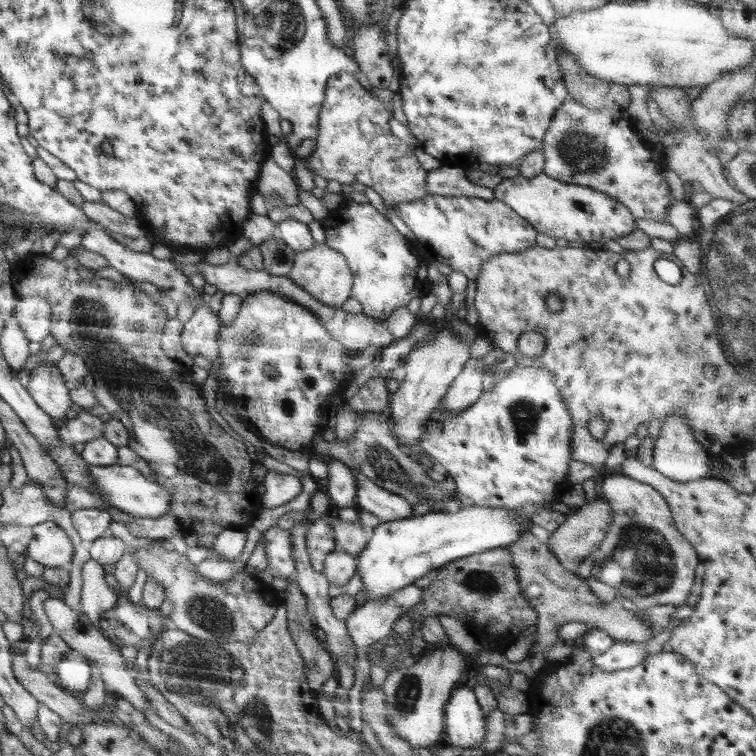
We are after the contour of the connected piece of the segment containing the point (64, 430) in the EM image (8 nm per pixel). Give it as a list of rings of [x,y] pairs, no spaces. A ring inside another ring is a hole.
[[[88,410],[78,413],[59,430],[59,439],[68,446],[74,446],[79,442],[90,442],[100,438],[104,434],[104,423],[99,416],[92,415]]]

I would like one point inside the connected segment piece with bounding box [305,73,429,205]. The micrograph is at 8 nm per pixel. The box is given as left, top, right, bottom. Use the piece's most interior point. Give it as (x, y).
(355, 144)

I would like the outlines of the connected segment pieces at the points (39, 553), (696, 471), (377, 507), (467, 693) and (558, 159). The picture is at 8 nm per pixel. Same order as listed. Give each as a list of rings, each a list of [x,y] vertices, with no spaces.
[[[54,521],[32,527],[34,538],[27,547],[26,557],[45,568],[69,567],[75,549],[68,533]]]
[[[670,413],[655,440],[651,466],[661,475],[676,482],[695,481],[708,476],[711,469],[711,454],[696,440],[694,432],[695,430],[687,425],[684,415]]]
[[[359,470],[353,473],[357,480],[355,506],[358,509],[375,514],[382,522],[415,516],[404,497],[377,485]]]
[[[468,687],[455,688],[444,707],[443,736],[449,744],[471,747],[483,741],[486,719]]]
[[[564,100],[560,110],[551,118],[548,130],[542,142],[542,152],[545,156],[543,173],[556,180],[572,185],[587,186],[607,194],[618,200],[632,214],[634,219],[667,220],[668,209],[675,202],[670,193],[670,187],[664,178],[666,164],[664,156],[650,150],[636,134],[629,118],[620,112],[612,114],[610,110],[590,110],[574,100]]]

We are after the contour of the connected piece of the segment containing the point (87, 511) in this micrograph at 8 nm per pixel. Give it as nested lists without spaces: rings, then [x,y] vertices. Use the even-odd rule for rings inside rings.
[[[83,508],[71,512],[72,524],[84,545],[89,545],[94,540],[104,536],[111,520],[113,518],[108,509]]]

